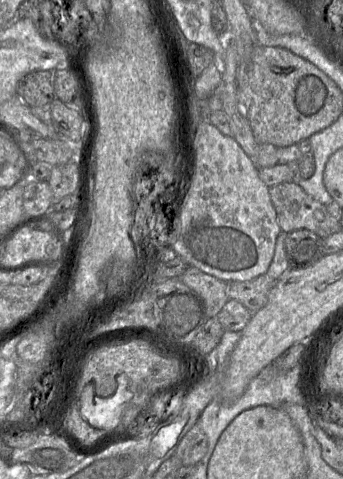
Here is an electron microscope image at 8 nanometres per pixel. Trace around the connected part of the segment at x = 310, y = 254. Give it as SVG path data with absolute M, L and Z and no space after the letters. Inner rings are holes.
M308 229L286 234L285 251L289 268L304 268L322 256L322 239Z

